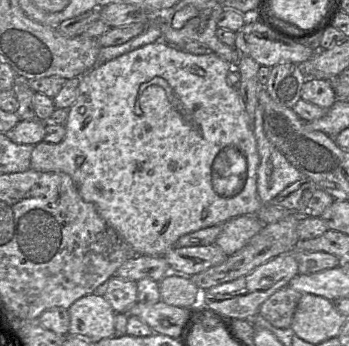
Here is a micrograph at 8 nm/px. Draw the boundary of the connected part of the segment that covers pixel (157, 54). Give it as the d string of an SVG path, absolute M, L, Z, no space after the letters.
M159 40L93 67L80 77L76 101L68 109L68 117L64 123L66 130L64 139L57 144L41 141L34 145L30 168L38 172L62 172L69 175L80 196L91 203L102 219L139 255L163 256L176 247L181 236L210 226L221 225L241 215L255 216L263 225L284 219L291 213L288 209L263 204L257 194L257 169L260 156L253 128L248 123L248 116L238 89L228 80L232 66L234 67L234 64L225 61L215 53L195 55Z

